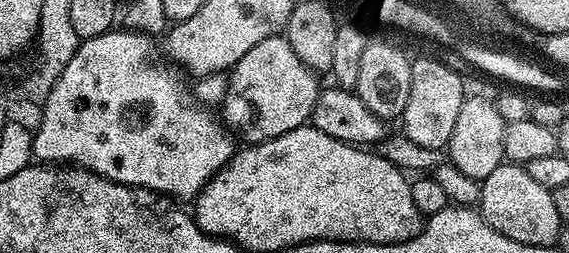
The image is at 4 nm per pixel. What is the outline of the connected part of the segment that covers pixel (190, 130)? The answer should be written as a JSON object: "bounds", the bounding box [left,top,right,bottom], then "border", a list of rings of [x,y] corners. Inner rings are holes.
{"bounds":[31,27,237,203],"border":[[[112,27],[106,33],[80,40],[73,59],[42,102],[43,114],[31,139],[36,162],[74,165],[122,185],[152,189],[183,203],[194,202],[200,191],[231,162],[237,144],[220,114],[206,109],[195,98],[194,91],[187,86],[184,70],[155,58],[155,45],[151,41],[154,40],[148,34],[126,27]]]}

